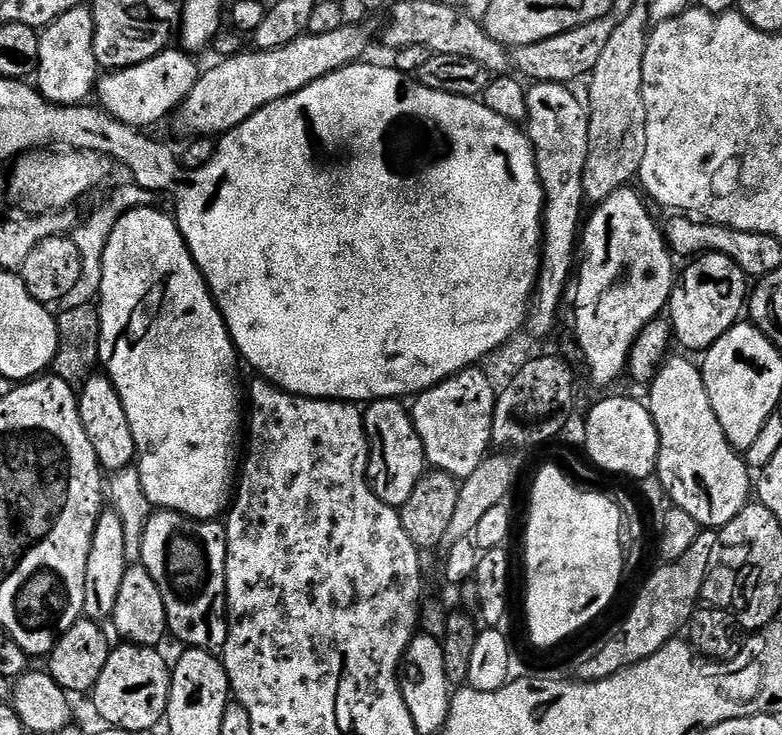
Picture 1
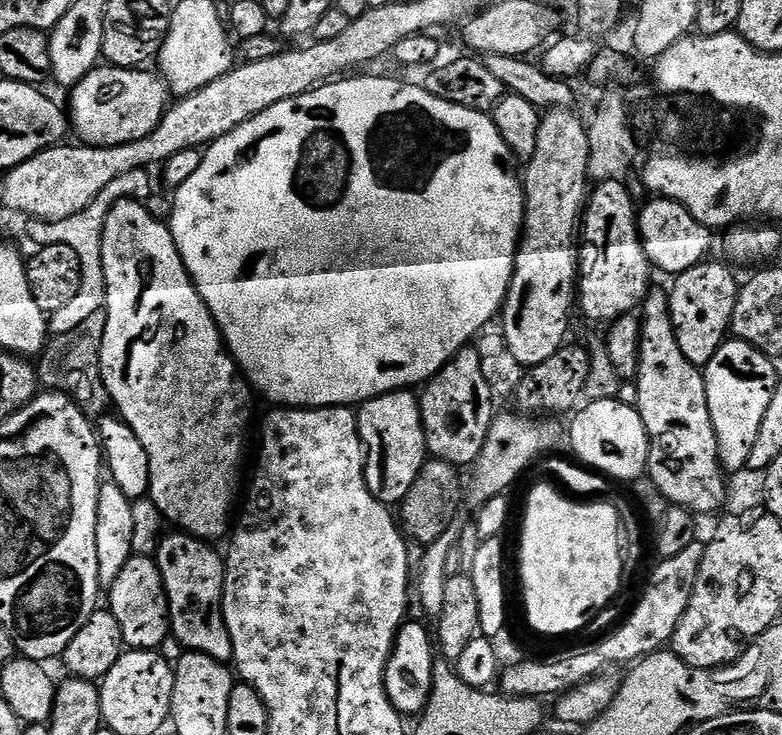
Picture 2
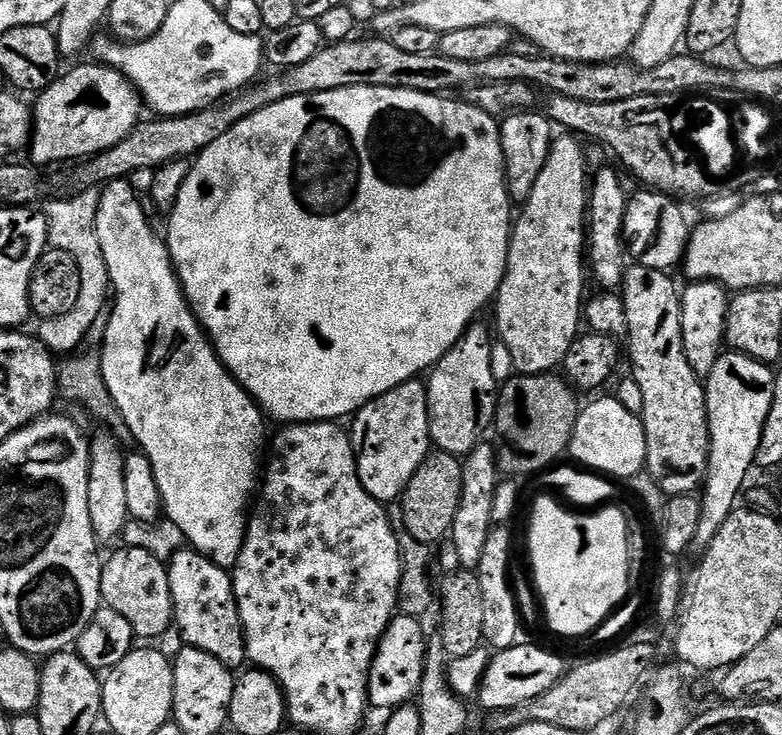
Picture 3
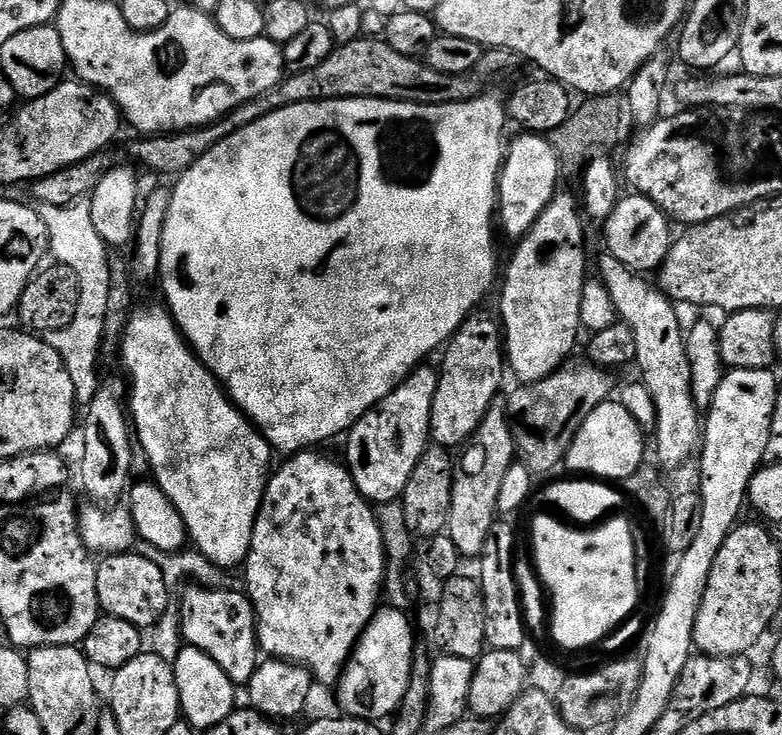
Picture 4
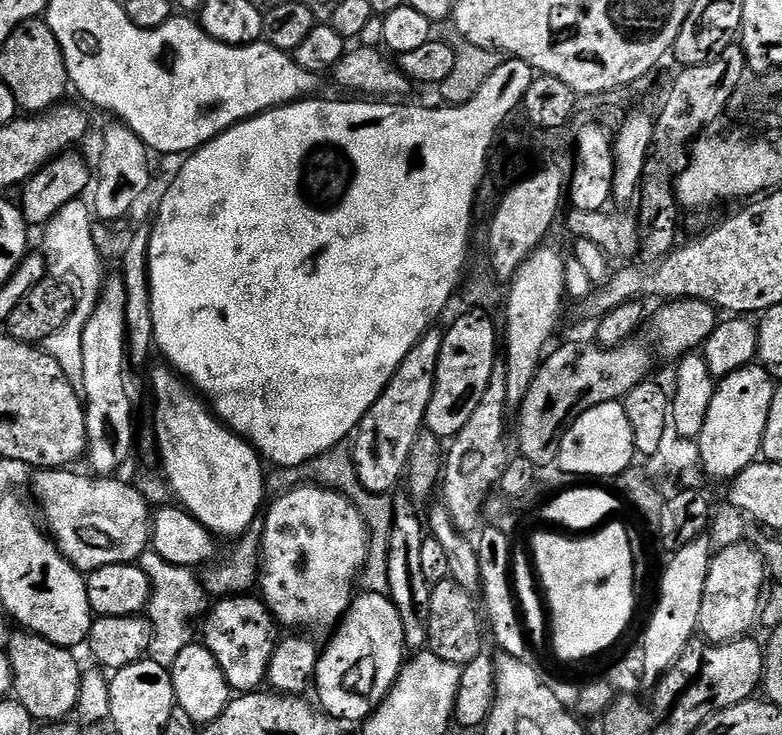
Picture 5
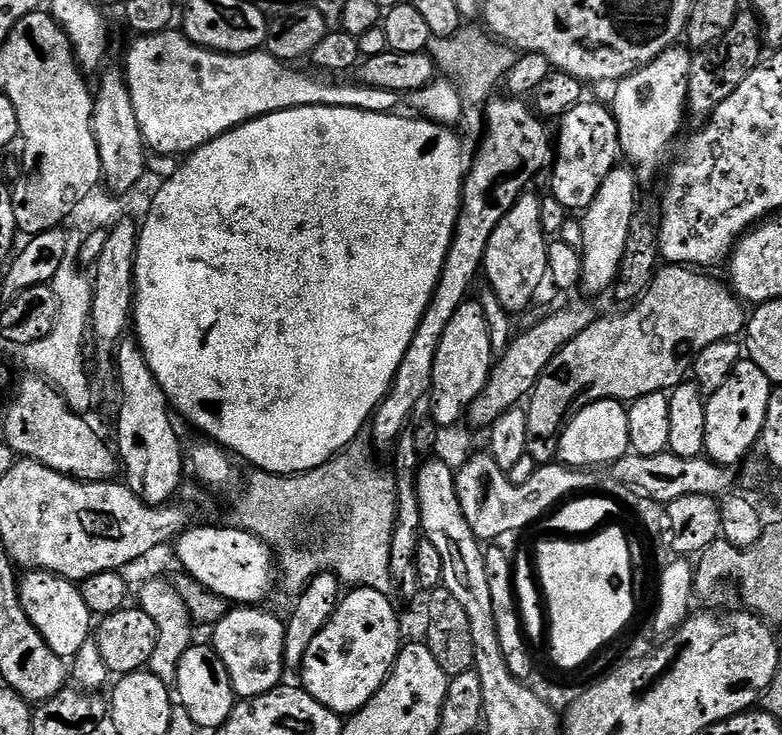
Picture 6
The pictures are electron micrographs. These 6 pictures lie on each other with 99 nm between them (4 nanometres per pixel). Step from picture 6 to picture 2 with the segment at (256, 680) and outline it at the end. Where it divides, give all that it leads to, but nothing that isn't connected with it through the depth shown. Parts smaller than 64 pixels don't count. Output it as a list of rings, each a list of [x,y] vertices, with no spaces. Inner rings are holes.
[[[176,534],[165,535],[159,541],[154,559],[158,570],[162,574],[164,593],[168,596],[168,614],[170,617],[170,632],[187,651],[201,652],[210,658],[221,662],[232,660],[232,639],[228,633],[228,626],[224,621],[224,570],[226,560],[223,555],[215,552],[213,545],[199,536]]]

